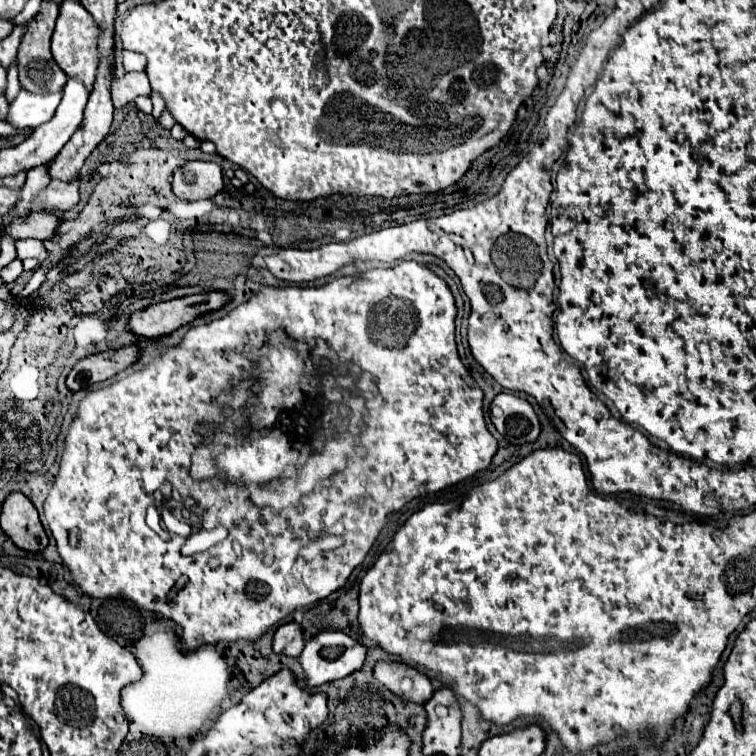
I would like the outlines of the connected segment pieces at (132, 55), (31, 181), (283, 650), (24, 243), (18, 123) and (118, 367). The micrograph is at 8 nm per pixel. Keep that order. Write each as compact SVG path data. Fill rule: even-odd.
M124 50L122 52L122 62L124 62L124 70L126 72L132 72L132 70L142 70L144 68L144 62L146 58L142 54L136 54L136 52L128 52Z
M46 162L46 166L36 166L36 168L32 168L32 170L28 172L26 184L24 184L24 188L20 190L20 204L18 204L18 206L8 214L8 216L4 216L4 220L2 220L2 222L12 220L14 216L30 214L28 204L30 204L30 200L32 200L32 194L34 194L36 190L42 190L42 188L50 182L50 174L48 174L50 164L52 164L52 162Z
M296 622L280 626L274 634L274 646L272 648L276 654L298 658L302 648L304 648L304 638L302 638L300 626Z
M18 240L16 250L18 250L18 260L44 256L44 244L40 240Z
M20 90L20 94L10 104L10 112L6 120L16 128L36 128L54 116L60 98L62 92L30 94L28 90Z
M126 346L126 348L106 350L100 354L86 356L78 364L74 364L74 368L70 370L70 374L66 378L66 386L68 386L68 390L76 392L94 382L108 380L114 374L128 368L132 362L136 362L136 358L138 358L136 346Z

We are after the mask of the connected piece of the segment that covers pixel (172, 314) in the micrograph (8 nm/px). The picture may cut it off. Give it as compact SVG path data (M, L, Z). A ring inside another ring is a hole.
M208 292L150 304L148 308L130 314L126 330L138 338L162 338L176 328L192 322L196 316L216 310L226 302L228 296L224 292Z

